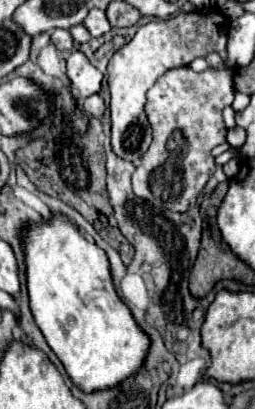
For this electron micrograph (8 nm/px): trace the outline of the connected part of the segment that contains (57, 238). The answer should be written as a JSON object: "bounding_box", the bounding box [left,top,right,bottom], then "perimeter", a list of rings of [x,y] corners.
{"bounding_box":[20,213,150,393],"perimeter":[[[52,213],[50,219],[42,223],[30,223],[20,229],[20,243],[24,249],[26,261],[26,287],[30,299],[30,311],[42,335],[46,337],[50,349],[62,361],[68,377],[84,391],[92,393],[98,389],[108,389],[118,385],[120,381],[134,375],[136,369],[142,367],[144,355],[150,347],[148,335],[134,323],[134,317],[126,303],[116,295],[108,257],[96,245],[86,241],[72,219],[64,213]]]}

